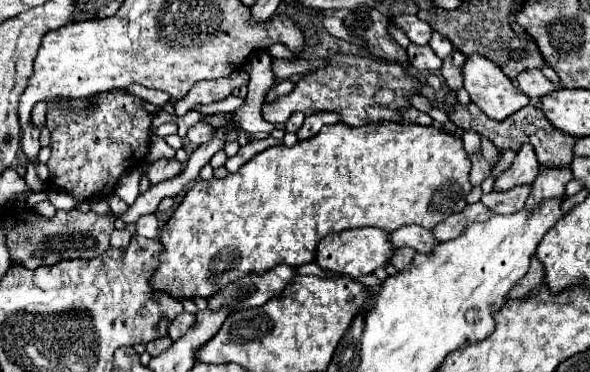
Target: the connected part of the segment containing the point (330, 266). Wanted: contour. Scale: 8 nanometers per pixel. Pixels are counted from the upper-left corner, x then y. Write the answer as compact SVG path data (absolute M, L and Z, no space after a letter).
M359 227L359 229L347 229L343 233L333 233L331 237L325 237L319 243L319 253L315 253L315 263L323 271L349 275L357 279L359 275L373 273L377 267L385 267L391 253L393 253L393 247L389 245L387 231L377 227Z

